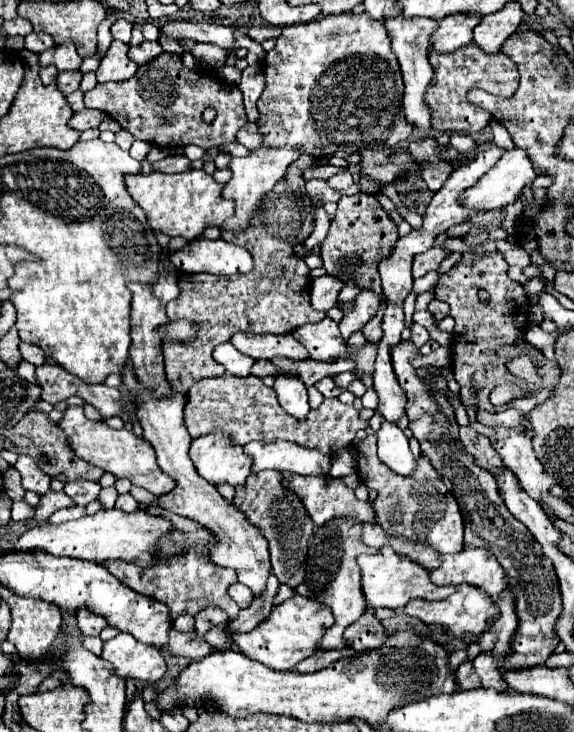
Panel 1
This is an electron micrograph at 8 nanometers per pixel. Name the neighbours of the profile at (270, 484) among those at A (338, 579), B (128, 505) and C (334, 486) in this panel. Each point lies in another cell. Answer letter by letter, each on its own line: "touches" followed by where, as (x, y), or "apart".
A: touches (306, 553)
B: apart
C: touches (299, 499)

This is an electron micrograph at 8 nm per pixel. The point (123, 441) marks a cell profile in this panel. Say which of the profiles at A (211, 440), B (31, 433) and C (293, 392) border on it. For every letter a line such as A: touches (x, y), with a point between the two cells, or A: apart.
A: apart
B: touches (76, 452)
C: apart

